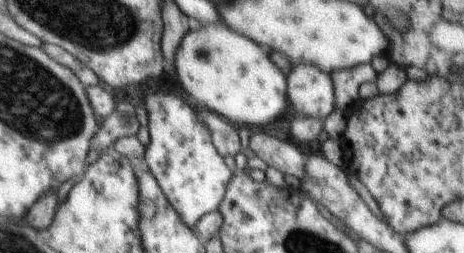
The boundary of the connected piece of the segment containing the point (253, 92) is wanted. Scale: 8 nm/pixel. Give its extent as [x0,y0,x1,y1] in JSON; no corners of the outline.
[174,23,287,127]

